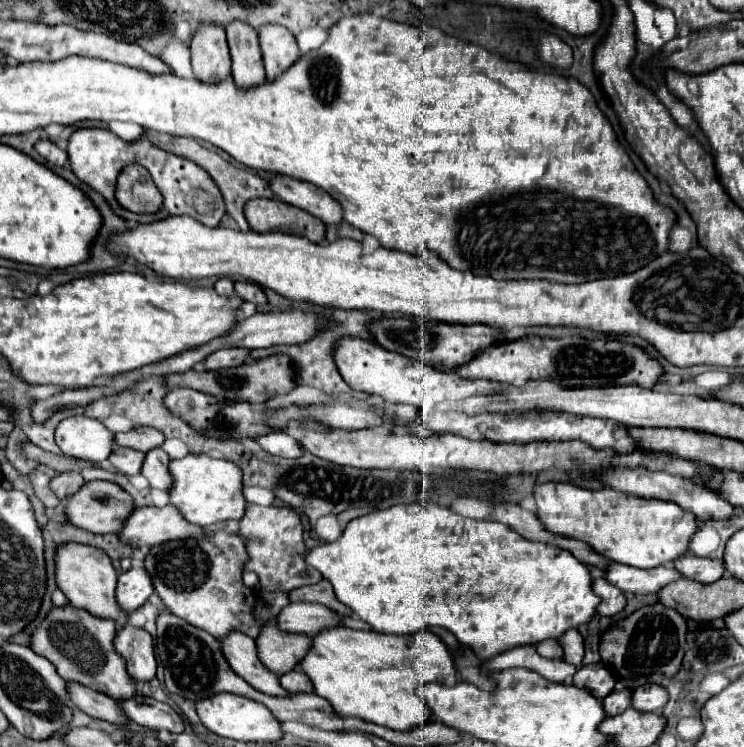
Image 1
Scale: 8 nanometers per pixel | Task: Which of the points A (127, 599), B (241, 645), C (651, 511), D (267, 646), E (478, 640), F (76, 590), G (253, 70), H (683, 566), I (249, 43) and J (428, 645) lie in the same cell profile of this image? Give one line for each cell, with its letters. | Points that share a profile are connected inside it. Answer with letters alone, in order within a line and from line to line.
A
B
C
D
E
F
G I
H
J

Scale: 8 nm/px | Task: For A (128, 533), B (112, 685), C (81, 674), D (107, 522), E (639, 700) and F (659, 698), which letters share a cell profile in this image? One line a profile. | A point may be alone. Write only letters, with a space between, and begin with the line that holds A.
A
B C
D
E F

